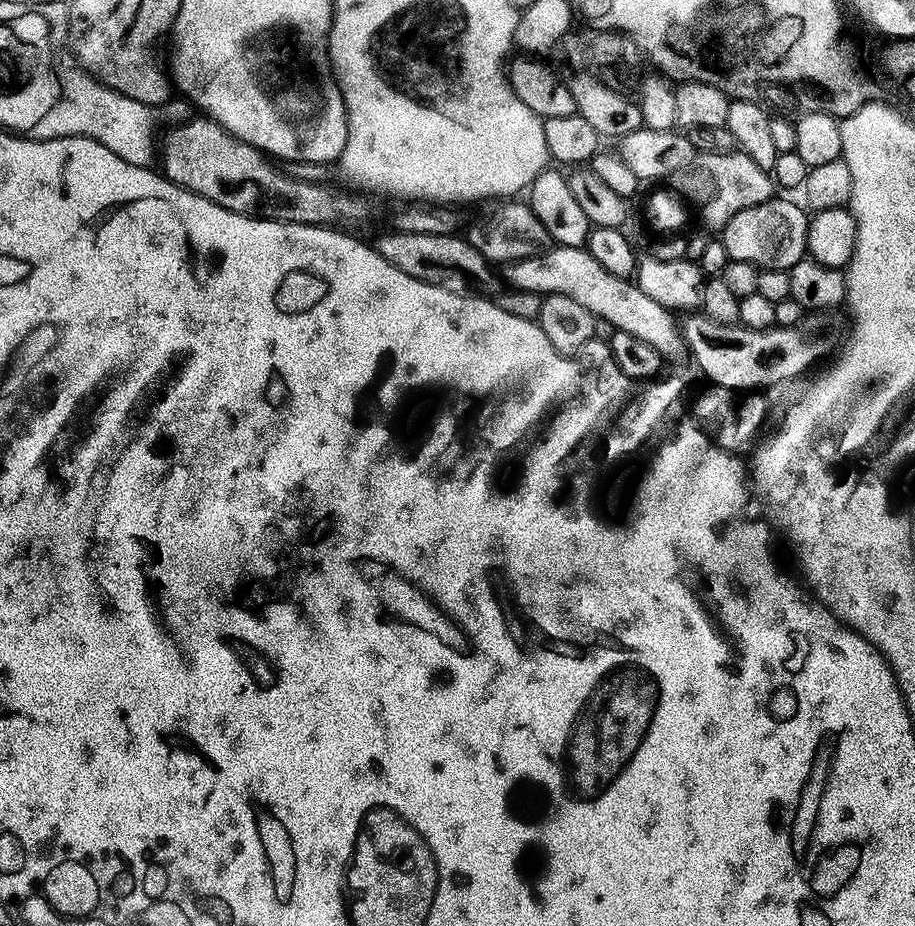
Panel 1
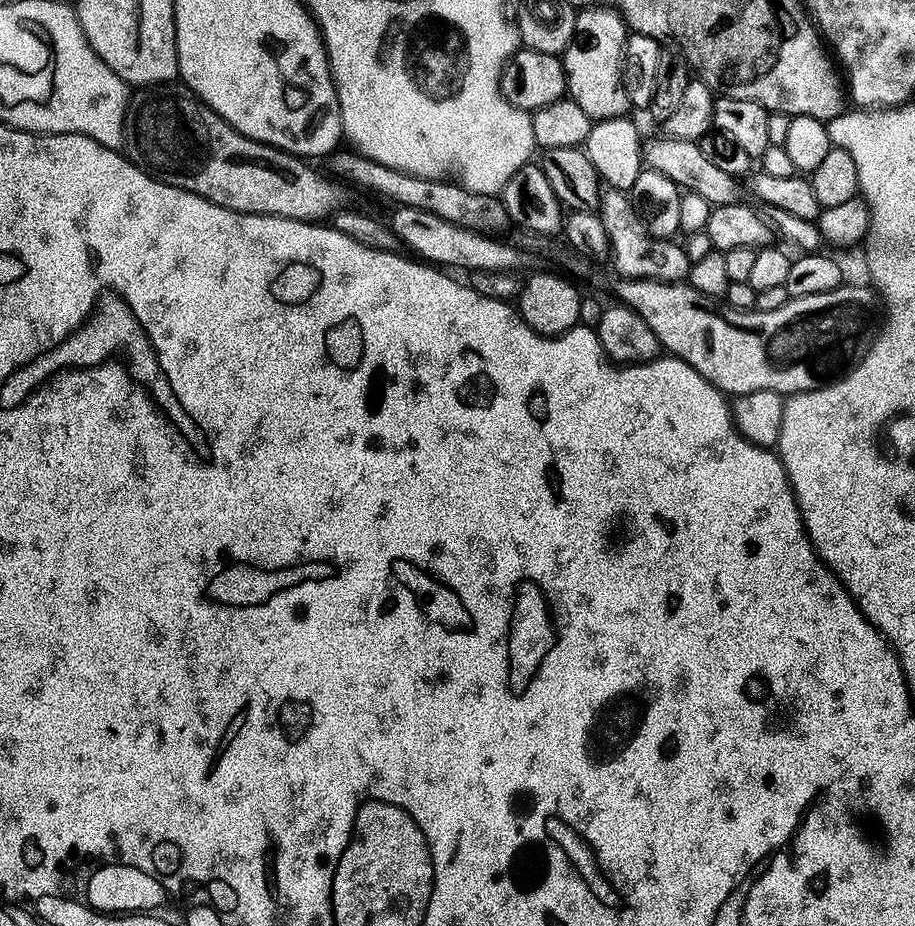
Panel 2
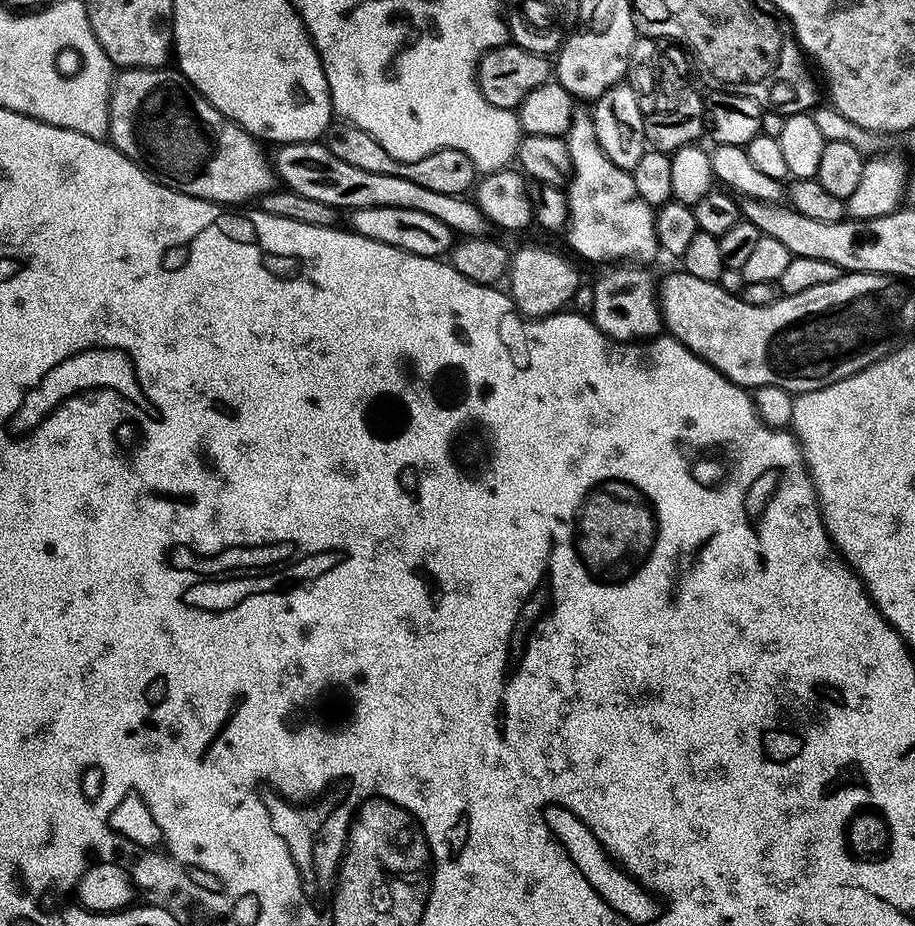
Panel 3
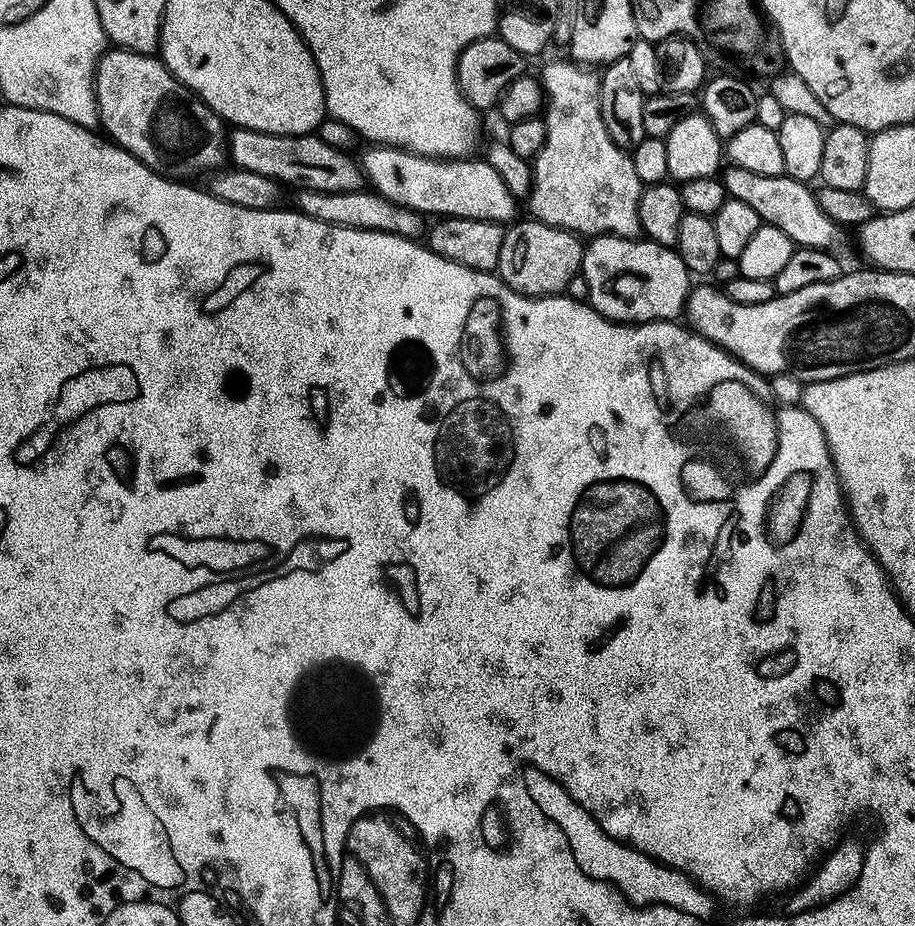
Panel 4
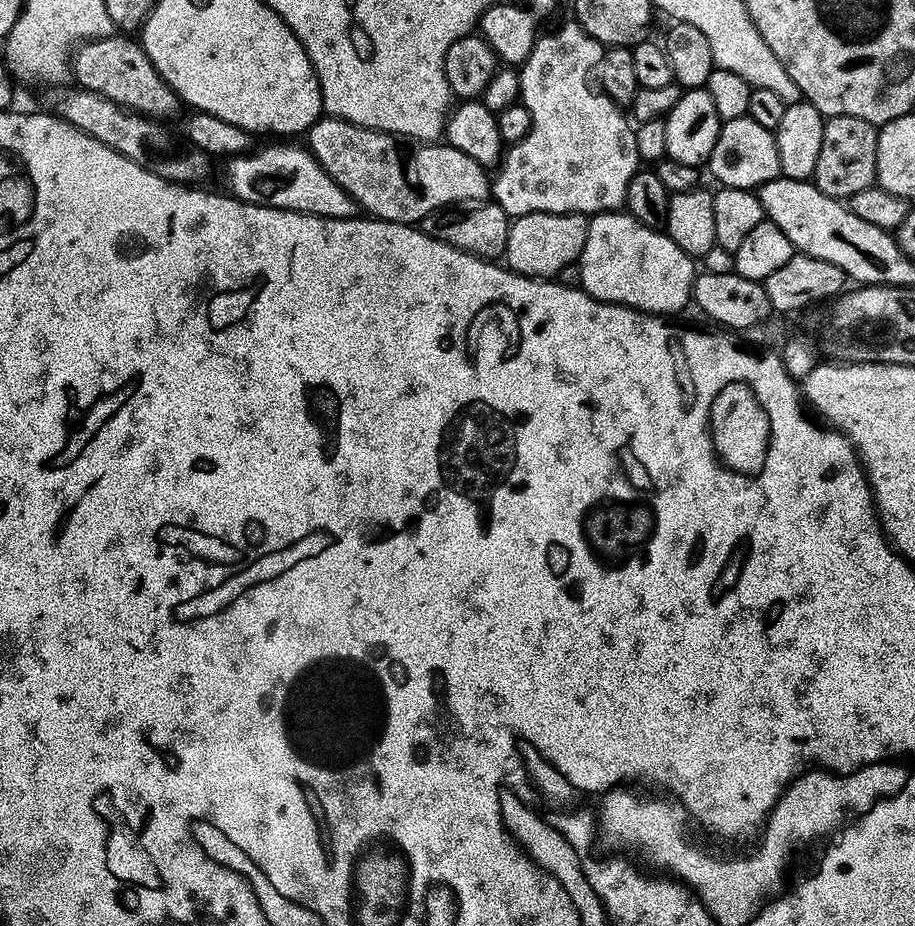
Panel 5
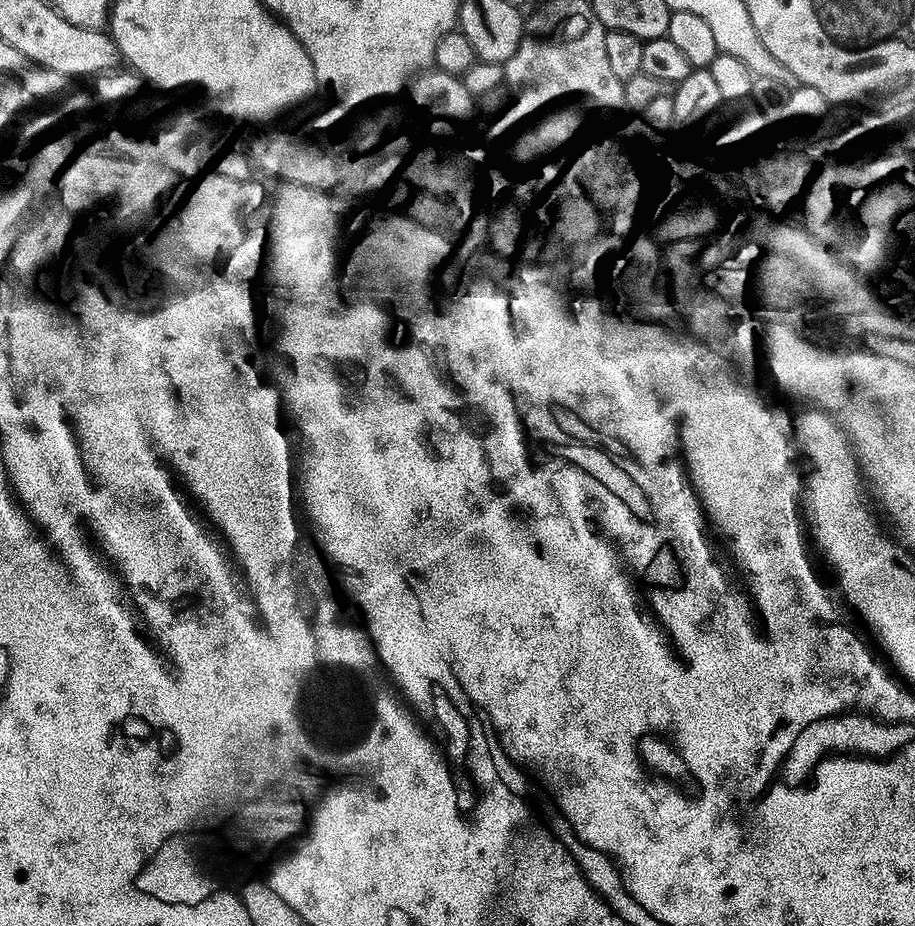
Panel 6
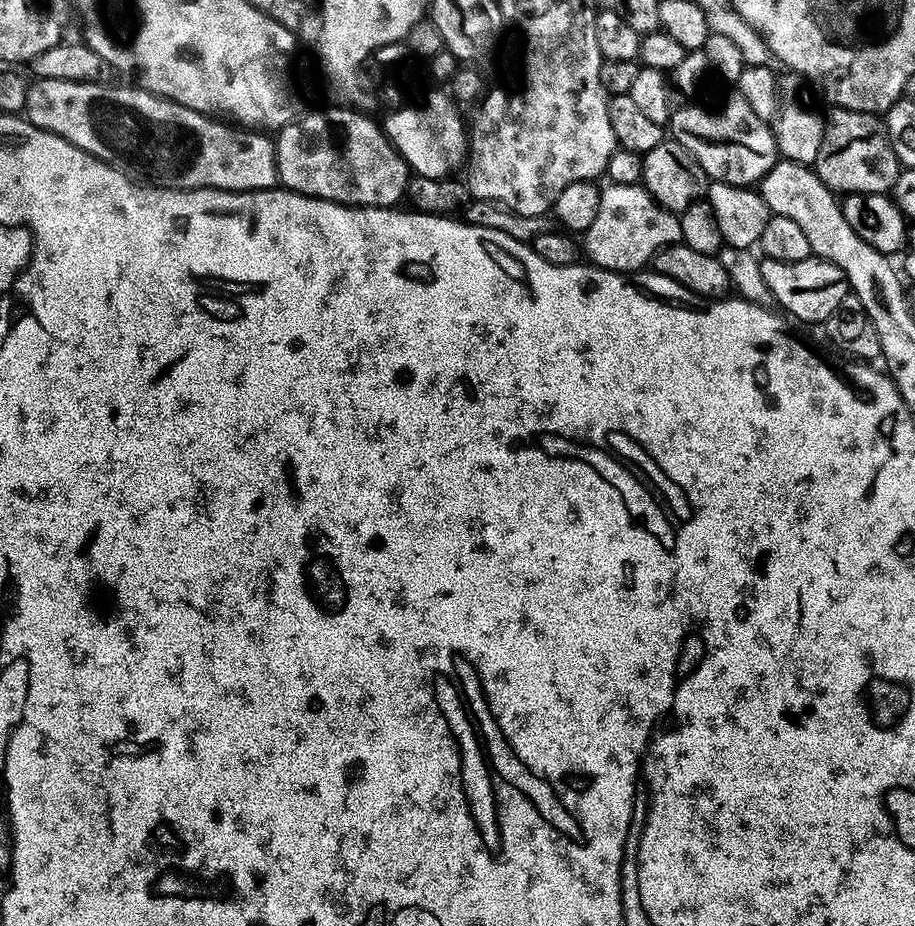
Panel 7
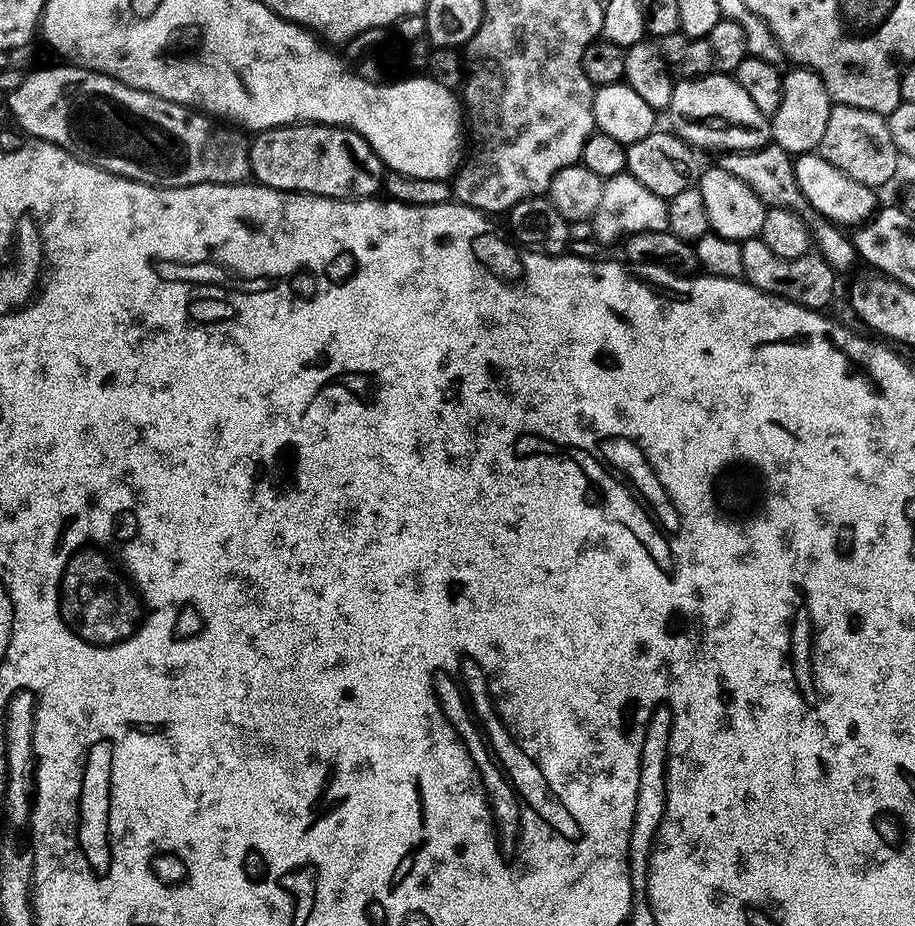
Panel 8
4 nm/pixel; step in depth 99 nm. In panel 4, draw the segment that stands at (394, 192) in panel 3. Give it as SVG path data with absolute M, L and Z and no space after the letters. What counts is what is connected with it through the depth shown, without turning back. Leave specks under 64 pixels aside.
M235 127L229 133L226 150L237 169L270 177L280 186L293 184L296 190L342 194L361 191L366 184L364 170L359 163L351 160L347 151L327 145L318 134L291 136Z

